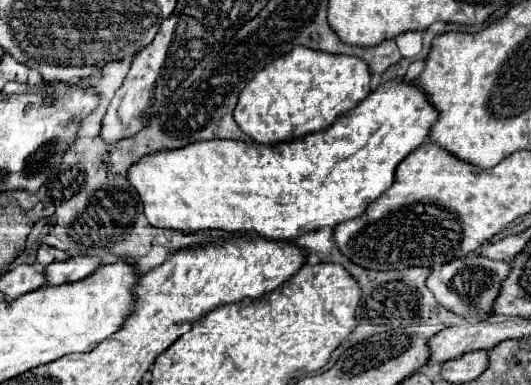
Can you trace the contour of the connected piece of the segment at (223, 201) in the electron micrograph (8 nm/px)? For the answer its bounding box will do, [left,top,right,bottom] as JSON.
[127,79,437,241]

